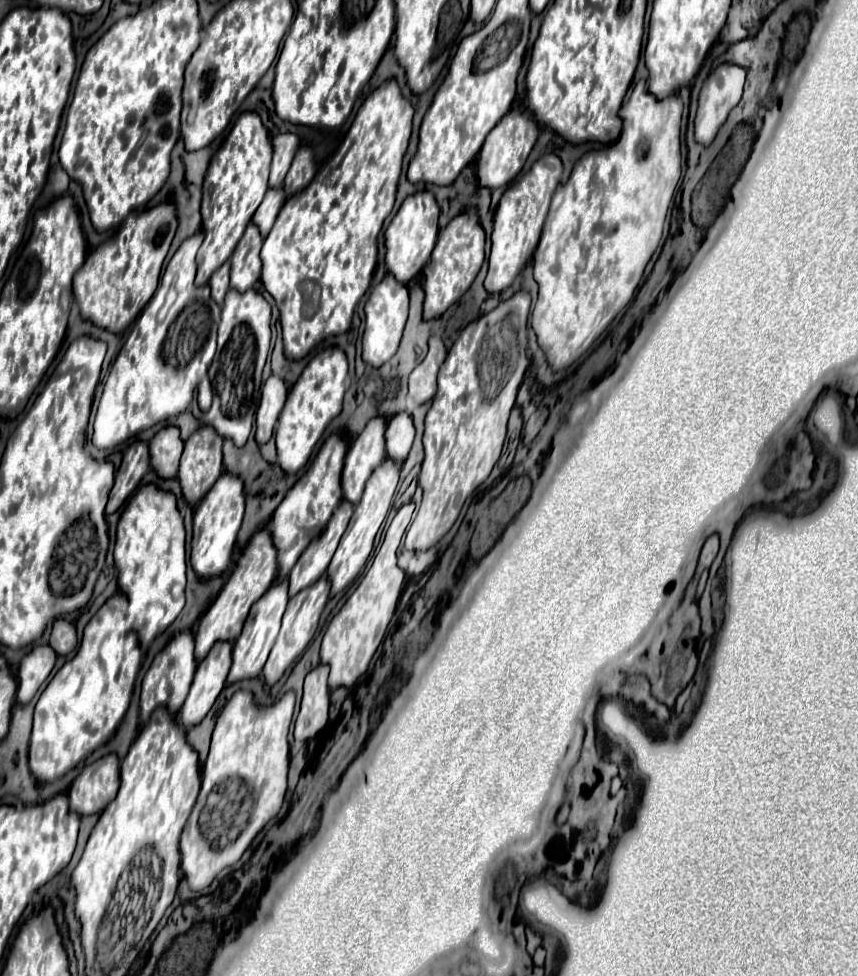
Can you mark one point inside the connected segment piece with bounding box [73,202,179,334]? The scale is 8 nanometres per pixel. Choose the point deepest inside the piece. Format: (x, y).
(119, 276)

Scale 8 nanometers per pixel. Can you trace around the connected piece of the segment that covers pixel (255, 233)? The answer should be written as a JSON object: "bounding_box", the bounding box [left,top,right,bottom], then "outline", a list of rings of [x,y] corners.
{"bounding_box":[229,222,263,292],"outline":[[[249,222],[235,252],[229,258],[229,262],[231,262],[231,288],[245,292],[245,290],[255,288],[259,284],[261,244],[263,244],[263,238],[259,234],[259,228],[253,222]]]}

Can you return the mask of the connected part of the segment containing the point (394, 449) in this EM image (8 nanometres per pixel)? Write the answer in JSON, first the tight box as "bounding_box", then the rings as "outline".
{"bounding_box":[385,412,415,464],"outline":[[[399,412],[395,414],[389,422],[387,422],[387,430],[385,430],[385,442],[387,442],[387,456],[399,464],[405,462],[411,444],[413,444],[413,436],[415,436],[415,426],[413,426],[413,418],[407,412]]]}

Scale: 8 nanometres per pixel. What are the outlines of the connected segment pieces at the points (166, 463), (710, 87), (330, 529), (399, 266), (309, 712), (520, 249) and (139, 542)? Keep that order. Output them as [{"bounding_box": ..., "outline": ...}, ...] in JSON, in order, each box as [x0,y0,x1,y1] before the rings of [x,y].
[{"bounding_box":[149,426,183,478],"outline":[[[177,426],[161,428],[149,442],[151,466],[163,478],[175,478],[179,468],[179,458],[183,452],[183,440],[179,438]]]},{"bounding_box":[695,64,745,146],"outline":[[[737,64],[717,66],[699,92],[699,108],[695,118],[695,140],[703,146],[709,146],[725,122],[731,108],[741,100],[745,82],[745,68]]]},{"bounding_box":[289,500,353,596],"outline":[[[343,500],[337,510],[333,512],[331,520],[327,522],[325,530],[315,538],[301,554],[301,558],[295,562],[291,574],[289,574],[289,596],[295,596],[299,590],[311,586],[329,566],[335,548],[347,528],[347,522],[353,514],[353,504]]]},{"bounding_box":[385,192,439,284],"outline":[[[415,192],[411,196],[407,196],[399,208],[399,212],[395,214],[395,218],[391,220],[391,224],[385,230],[385,246],[387,246],[387,270],[403,284],[407,284],[409,280],[417,278],[419,272],[423,270],[423,266],[429,262],[431,250],[435,246],[437,240],[437,232],[439,232],[439,206],[435,202],[435,196],[431,192]]]},{"bounding_box":[293,664,329,742],"outline":[[[319,664],[305,678],[301,710],[295,720],[295,732],[293,732],[295,742],[305,742],[313,738],[327,724],[327,712],[329,712],[327,674],[329,666]]]},{"bounding_box":[485,154,563,294],"outline":[[[545,154],[531,166],[531,170],[523,178],[511,182],[507,190],[503,192],[497,212],[494,214],[489,272],[485,278],[487,292],[499,294],[503,288],[507,288],[515,280],[515,276],[523,270],[527,260],[533,256],[547,210],[549,210],[551,196],[561,180],[561,172],[563,172],[563,166],[561,166],[559,156]]]},{"bounding_box":[114,484,185,652],"outline":[[[149,484],[141,486],[127,500],[117,526],[114,561],[119,570],[119,590],[129,598],[127,612],[133,626],[125,638],[125,647],[130,651],[135,649],[139,636],[139,646],[145,652],[153,638],[185,606],[185,527],[173,492]]]}]

